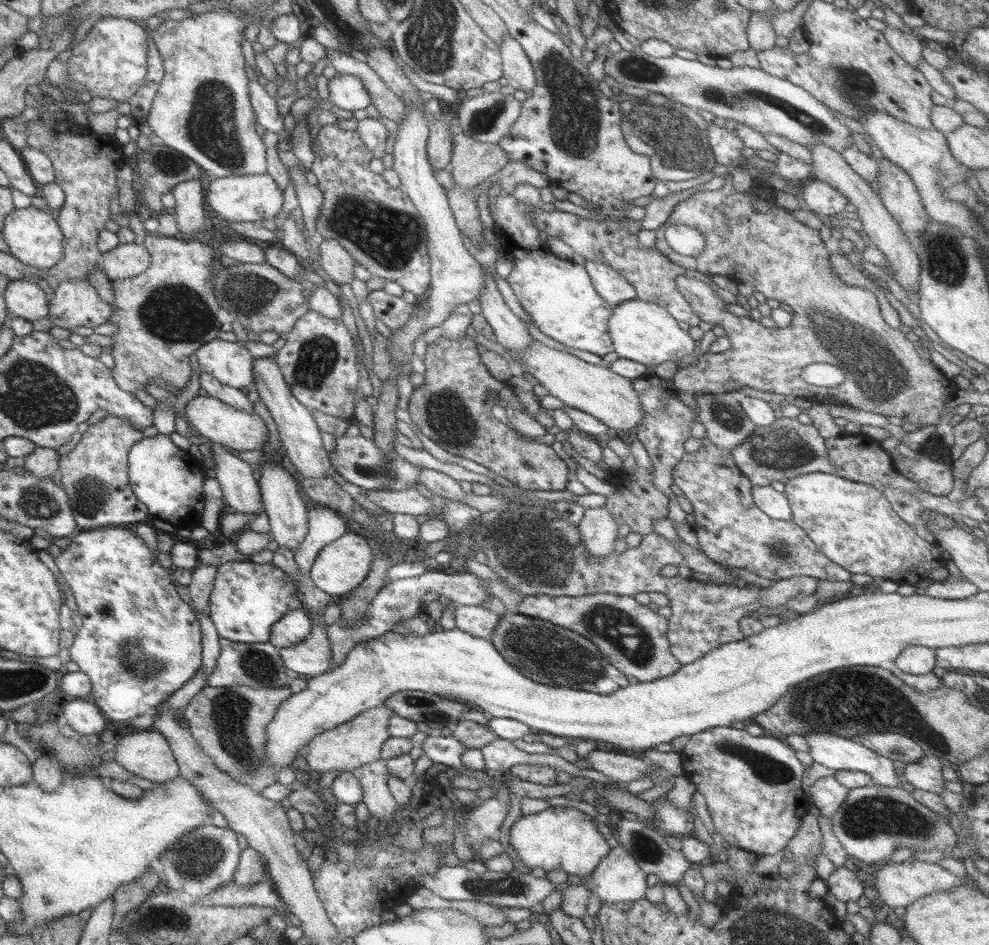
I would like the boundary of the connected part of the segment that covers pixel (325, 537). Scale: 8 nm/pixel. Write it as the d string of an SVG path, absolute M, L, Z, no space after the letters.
M324 506L310 507L306 536L294 553L297 573L288 578L307 576L320 549L340 538L346 533L346 528L344 518L338 512Z

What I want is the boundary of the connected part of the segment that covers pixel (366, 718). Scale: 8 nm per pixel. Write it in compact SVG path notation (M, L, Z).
M382 704L362 712L359 716L336 726L336 728L330 728L330 730L318 734L309 742L310 750L306 754L308 768L314 772L320 772L320 774L332 772L332 770L340 770L343 773L351 772L355 768L374 762L374 760L380 760L382 744L388 740L388 737L392 737L388 732L390 716L394 716L394 714Z

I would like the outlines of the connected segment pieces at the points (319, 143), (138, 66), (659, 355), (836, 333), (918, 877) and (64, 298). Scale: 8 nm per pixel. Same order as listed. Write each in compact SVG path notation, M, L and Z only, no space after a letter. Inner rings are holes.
M335 123L323 124L320 132L316 134L316 142L313 145L312 151L316 158L309 171L316 176L318 180L316 186L324 194L324 203L316 224L318 239L336 240L340 246L348 250L355 262L371 272L373 277L397 282L406 292L412 292L419 299L423 299L430 290L431 264L427 253L425 223L412 201L402 189L390 187L382 175L370 171L372 154L364 147L354 130L341 130Z
M104 17L92 26L81 42L70 48L72 56L65 62L66 72L72 82L80 83L86 87L88 93L85 98L98 96L98 98L112 99L118 103L127 102L143 87L144 77L147 74L148 35L146 29L138 25L138 22L130 19Z
M636 298L613 307L608 321L613 350L618 357L644 364L648 369L664 362L678 363L695 349L694 339L665 308Z
M726 174L723 176L725 179L724 185L722 188L718 190L712 191L704 191L701 188L696 188L691 196L684 198L684 200L680 200L675 208L670 212L668 220L666 220L665 227L670 227L671 225L683 225L700 232L702 236L704 236L704 240L706 240L706 245L704 245L704 251L698 254L695 257L682 256L677 252L674 252L670 246L668 246L665 240L665 227L656 230L656 243L654 244L654 249L656 249L661 255L666 255L668 260L671 260L674 264L678 266L682 266L682 268L686 268L689 270L696 270L705 275L714 275L721 274L722 276L732 276L734 280L745 282L750 282L752 286L755 288L755 292L760 292L766 298L774 298L783 304L783 307L787 307L791 310L792 313L792 321L786 328L778 328L772 327L767 328L764 327L760 321L754 320L751 317L738 317L734 315L730 310L728 310L729 304L722 301L722 297L719 293L719 290L715 286L708 285L707 282L704 282L696 277L690 277L686 275L677 276L676 277L676 286L678 288L678 292L684 296L684 300L690 304L690 308L694 310L694 314L702 320L702 322L709 322L712 325L722 326L726 331L726 336L728 336L728 340L730 340L730 349L721 352L721 353L711 353L705 352L703 356L701 356L694 366L688 366L688 368L678 369L674 376L672 376L672 382L674 382L674 386L676 386L675 391L680 390L680 392L686 392L686 394L692 394L692 396L696 396L696 394L722 394L722 392L734 392L739 394L740 388L754 388L754 390L762 390L762 392L770 392L772 394L782 394L782 396L790 396L790 394L794 397L802 397L805 399L809 399L812 402L822 403L822 402L839 402L839 404L845 404L851 406L852 408L856 408L858 410L865 410L866 412L874 412L874 414L882 414L882 416L896 416L896 418L903 418L905 421L910 422L910 424L919 425L920 427L938 425L939 419L941 418L940 414L942 410L944 410L944 406L946 406L946 402L951 400L954 394L957 391L957 385L953 380L946 378L942 372L933 365L932 361L925 360L919 351L916 351L916 346L914 346L914 342L911 342L906 338L906 334L904 334L899 329L894 329L882 318L882 314L880 314L880 306L876 295L868 289L864 289L858 286L849 286L843 280L840 280L838 274L832 268L832 264L829 260L829 251L826 248L826 244L822 241L820 233L818 230L814 230L805 226L805 224L797 221L790 211L779 207L778 205L771 204L764 199L760 199L756 195L755 192L739 192L734 188L732 175ZM712 360L726 360L726 370L728 370L728 380L724 382L724 384L712 384L712 382L708 382L706 378L704 378L704 368L706 366L710 366L710 362ZM810 364L832 364L834 367L840 368L840 371L844 371L846 374L845 381L838 387L815 387L811 384L808 384L802 377L801 372Z
M912 858L903 863L886 862L876 871L876 890L884 905L889 908L907 907L910 903L934 892L952 890L962 885L962 878L944 869L938 863Z
M89 281L60 282L49 300L46 318L54 327L72 330L76 326L94 328L108 322L112 306L103 301Z

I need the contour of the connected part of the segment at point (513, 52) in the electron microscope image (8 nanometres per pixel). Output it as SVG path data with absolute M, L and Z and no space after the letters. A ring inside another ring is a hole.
M506 34L499 45L503 77L516 91L530 93L536 85L535 70L518 40Z

